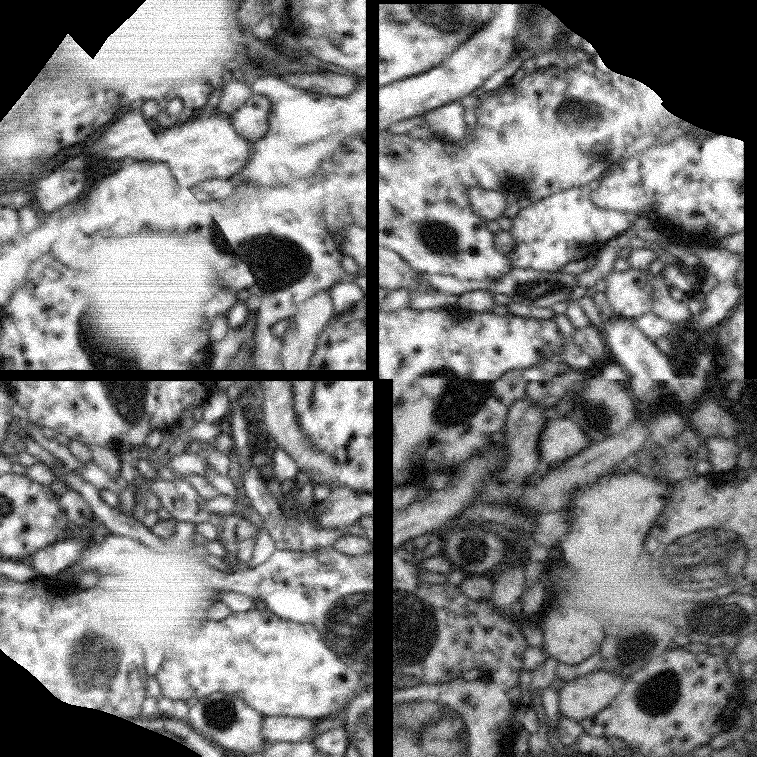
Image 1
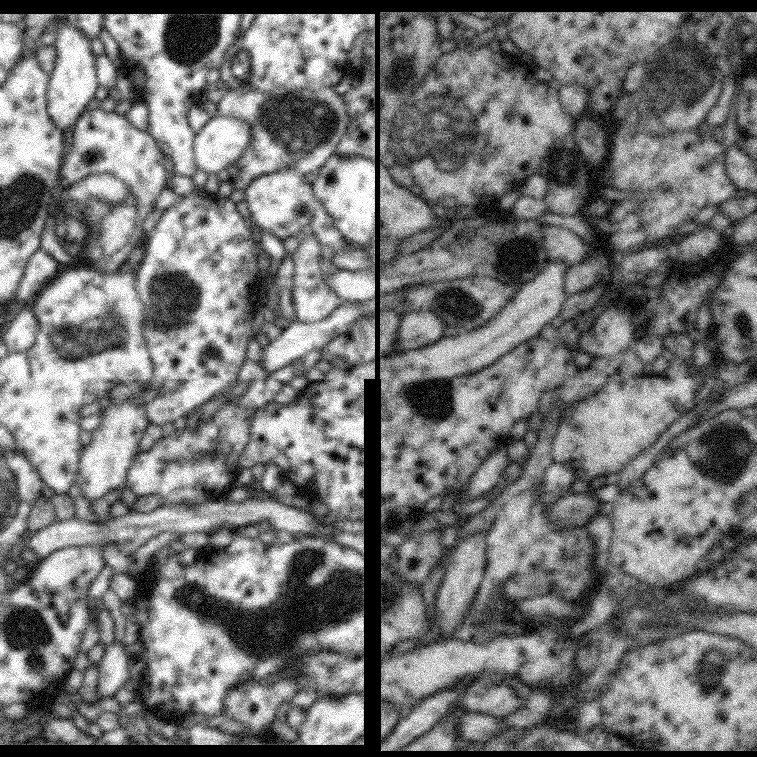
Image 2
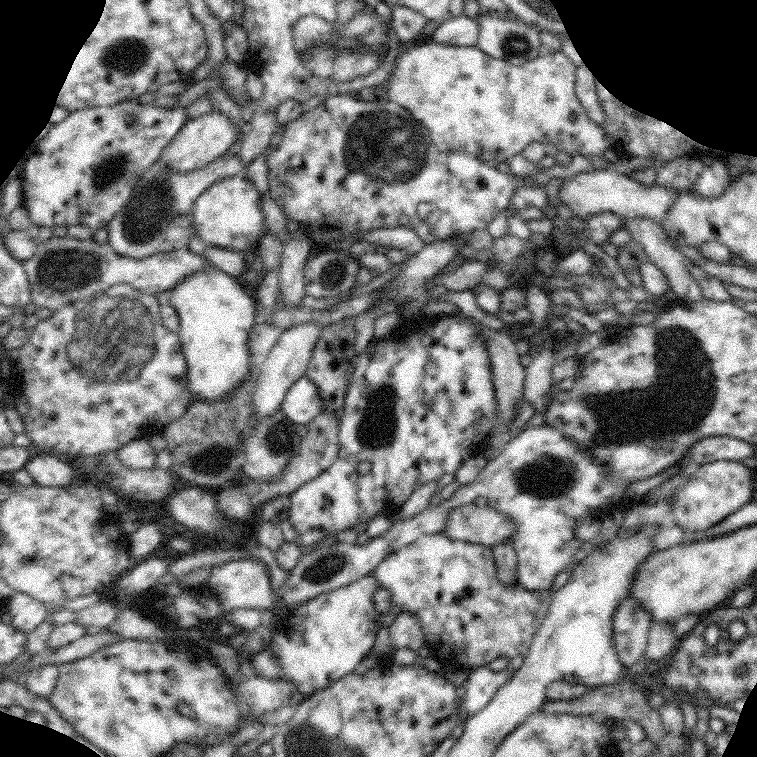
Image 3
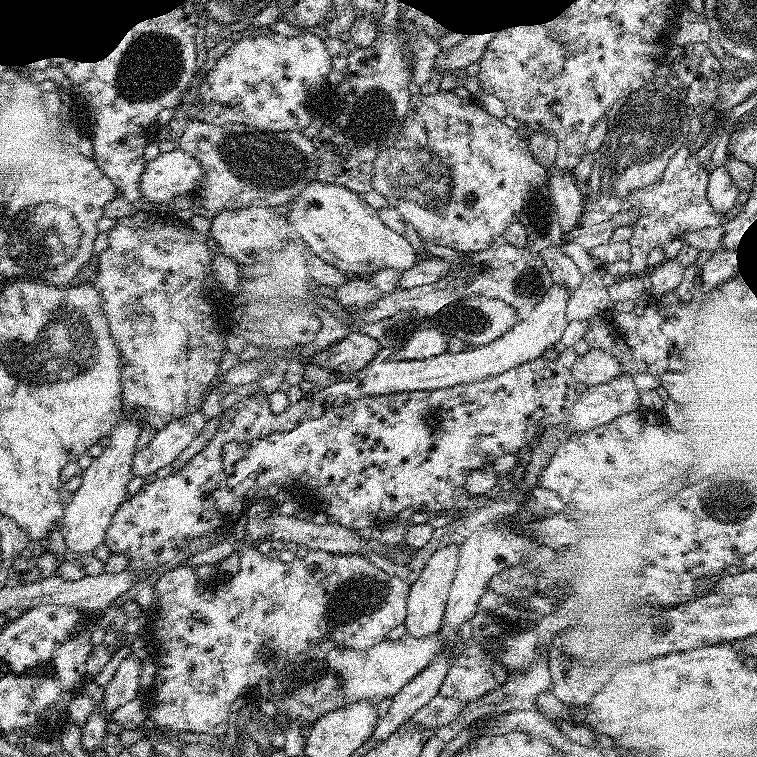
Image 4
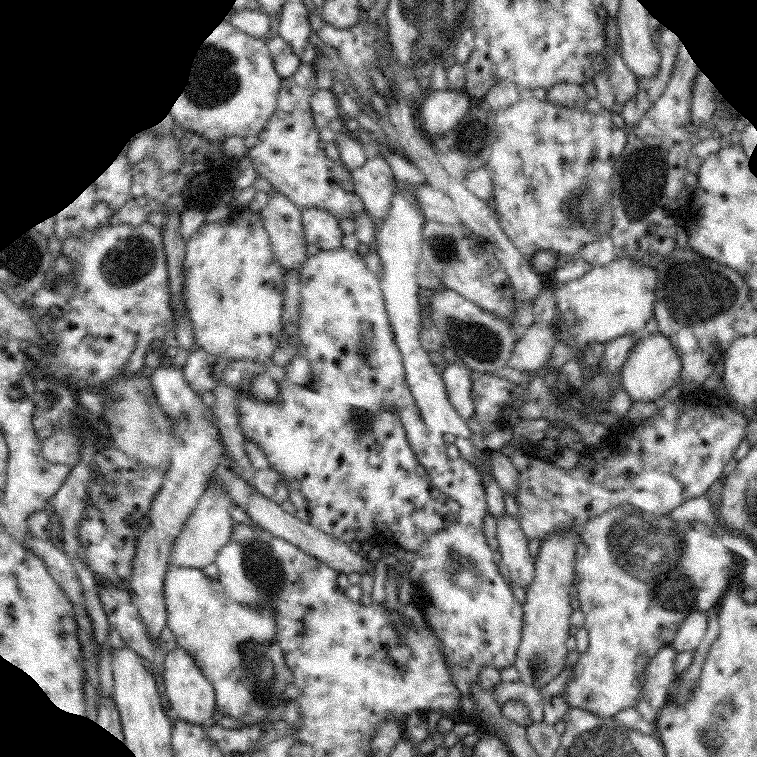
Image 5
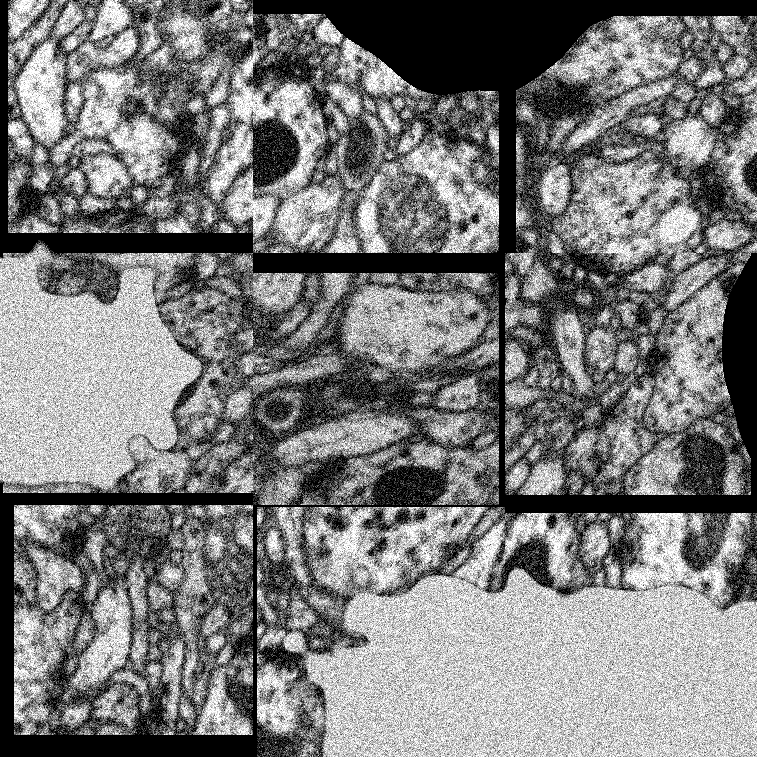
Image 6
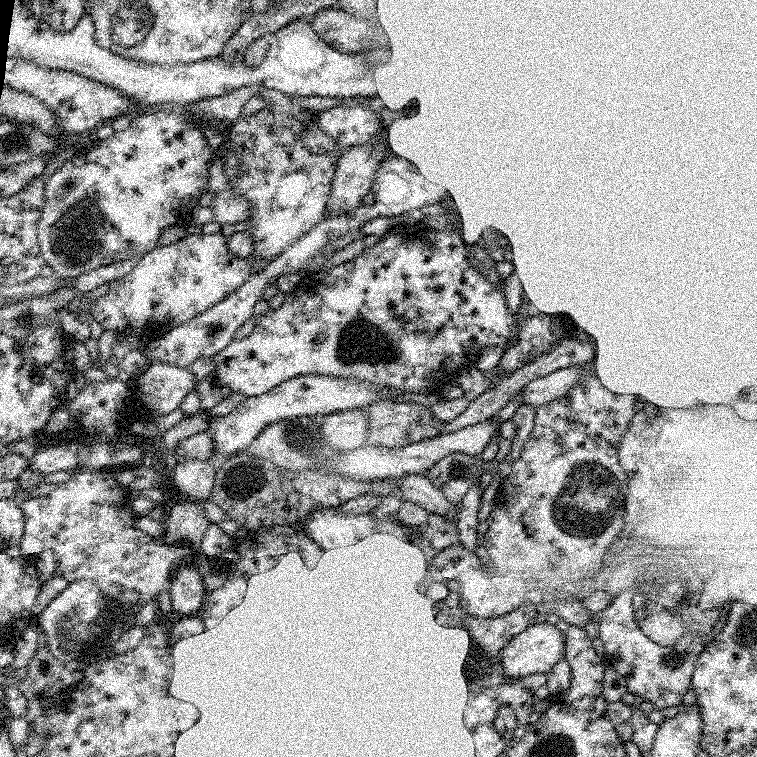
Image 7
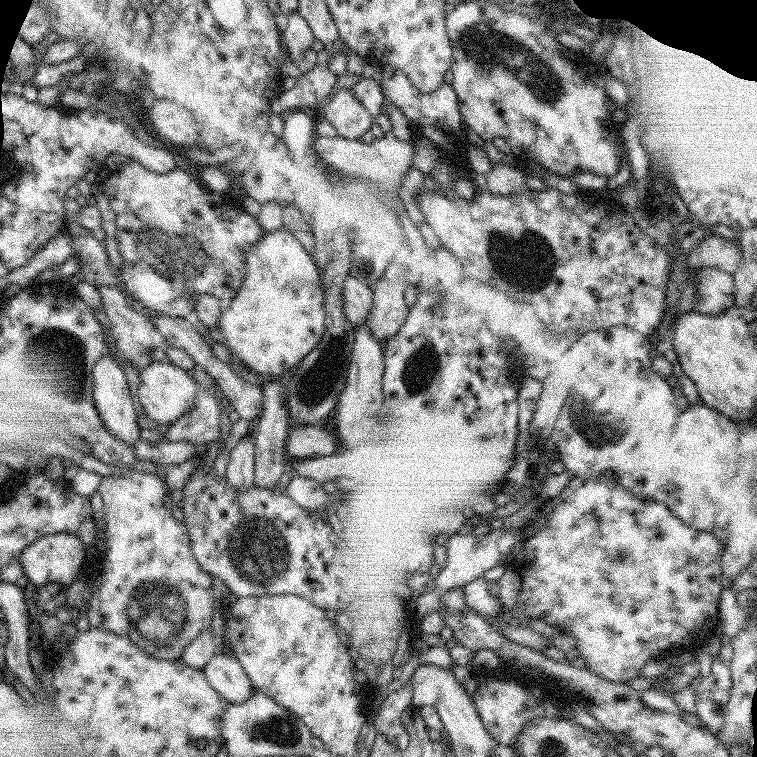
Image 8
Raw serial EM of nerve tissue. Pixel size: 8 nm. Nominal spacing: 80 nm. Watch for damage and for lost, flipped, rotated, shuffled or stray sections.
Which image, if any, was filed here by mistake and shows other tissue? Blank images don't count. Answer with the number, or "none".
none

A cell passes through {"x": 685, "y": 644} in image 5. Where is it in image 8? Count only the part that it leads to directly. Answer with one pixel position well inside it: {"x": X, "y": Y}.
{"x": 225, "y": 672}

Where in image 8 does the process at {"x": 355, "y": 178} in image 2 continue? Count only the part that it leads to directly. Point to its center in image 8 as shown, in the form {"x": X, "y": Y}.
{"x": 281, "y": 316}

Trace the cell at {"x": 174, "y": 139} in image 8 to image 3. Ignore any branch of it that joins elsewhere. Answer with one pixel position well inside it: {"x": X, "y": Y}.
{"x": 48, "y": 471}

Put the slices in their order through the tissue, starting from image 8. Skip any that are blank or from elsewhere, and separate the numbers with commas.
8, 6, 1, 3, 7, 2, 4, 5

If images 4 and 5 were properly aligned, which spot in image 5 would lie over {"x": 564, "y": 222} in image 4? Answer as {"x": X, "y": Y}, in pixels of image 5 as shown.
{"x": 440, "y": 125}

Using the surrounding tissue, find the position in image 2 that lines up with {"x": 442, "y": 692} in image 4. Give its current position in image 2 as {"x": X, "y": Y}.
{"x": 463, "y": 706}

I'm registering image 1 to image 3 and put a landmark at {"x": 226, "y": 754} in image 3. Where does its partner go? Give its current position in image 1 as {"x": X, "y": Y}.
{"x": 660, "y": 140}

